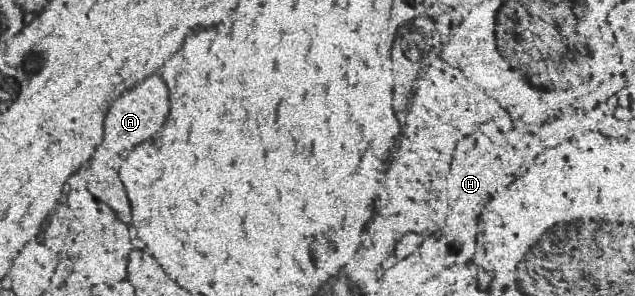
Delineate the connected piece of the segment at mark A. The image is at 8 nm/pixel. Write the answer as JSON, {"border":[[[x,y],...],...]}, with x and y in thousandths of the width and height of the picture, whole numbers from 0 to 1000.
{"border":[[[235,264],[222,291],[203,304],[194,331],[187,331],[184,345],[172,358],[169,419],[165,419],[165,473],[150,507],[143,547],[131,561],[124,588],[115,601],[112,635],[137,642],[150,669],[150,682],[156,682],[162,703],[172,703],[206,777],[216,770],[216,743],[209,730],[197,628],[187,601],[187,541],[197,534],[213,493],[241,473],[260,405],[263,405],[263,297],[250,264]]]}

